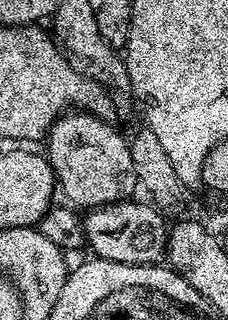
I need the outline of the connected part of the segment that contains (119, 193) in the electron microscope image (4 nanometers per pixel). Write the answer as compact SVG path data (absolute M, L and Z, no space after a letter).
M85 112L74 113L74 118L62 116L49 129L47 157L56 185L65 193L64 201L74 207L96 208L124 202L138 193L135 164L131 164L129 138L121 135L108 121Z

